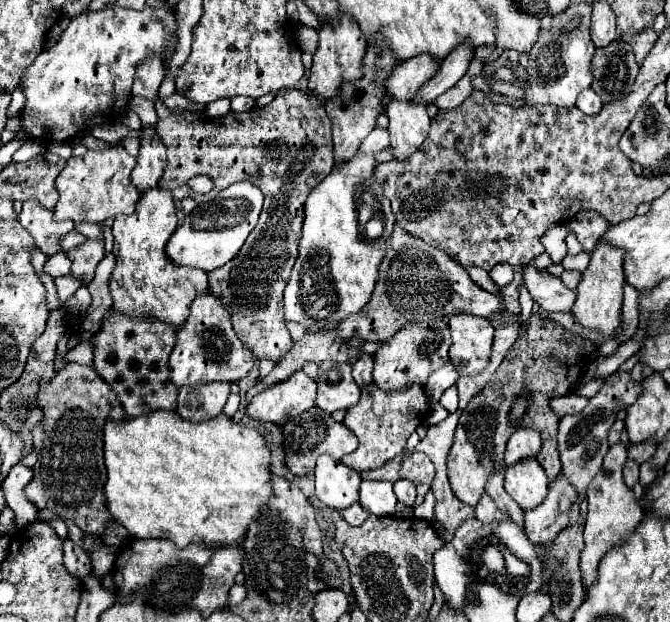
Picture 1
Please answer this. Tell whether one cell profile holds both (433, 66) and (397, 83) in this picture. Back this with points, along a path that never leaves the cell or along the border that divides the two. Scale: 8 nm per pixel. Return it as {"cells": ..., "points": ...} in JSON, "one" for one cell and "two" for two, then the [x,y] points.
{"cells":"one","points":[[415,74]]}

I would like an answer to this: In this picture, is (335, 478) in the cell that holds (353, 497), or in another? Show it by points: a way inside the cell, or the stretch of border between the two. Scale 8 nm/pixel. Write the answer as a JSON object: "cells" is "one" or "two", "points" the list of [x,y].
{"cells":"one","points":[[351,494]]}

